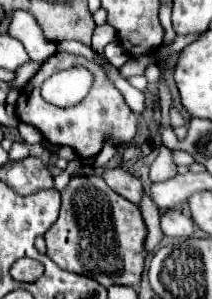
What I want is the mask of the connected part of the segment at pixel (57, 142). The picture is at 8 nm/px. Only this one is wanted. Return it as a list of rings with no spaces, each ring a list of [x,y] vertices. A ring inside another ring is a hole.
[[[54,54],[52,58],[48,58],[40,70],[36,72],[36,76],[20,90],[20,98],[16,104],[16,114],[22,122],[38,128],[42,132],[42,136],[54,144],[54,146],[70,146],[80,158],[94,158],[98,156],[98,152],[104,148],[106,142],[110,142],[114,148],[126,148],[134,134],[136,134],[136,114],[130,110],[130,106],[126,104],[124,96],[120,94],[120,90],[108,80],[106,70],[96,62],[96,60],[88,60],[84,56],[74,56],[74,54]],[[72,66],[86,66],[92,74],[94,74],[94,90],[92,94],[88,94],[80,104],[72,106],[72,108],[58,108],[54,104],[48,104],[46,100],[42,100],[40,96],[40,86],[42,82],[60,70],[72,68]]]

